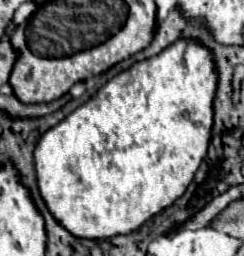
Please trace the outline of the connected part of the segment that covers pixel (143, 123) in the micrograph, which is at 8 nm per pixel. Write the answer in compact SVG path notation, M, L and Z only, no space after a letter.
M188 38L176 40L174 44L164 48L164 52L160 52L158 56L152 56L152 58L142 60L142 62L136 62L132 68L128 68L128 70L120 72L118 76L114 76L86 104L82 104L72 114L68 114L60 124L50 128L40 138L40 142L38 142L36 150L34 150L38 188L42 192L44 202L48 204L52 216L56 216L56 220L60 224L64 224L64 228L68 228L68 232L72 232L74 236L98 240L98 238L110 238L110 236L116 236L116 234L128 234L132 230L138 230L156 212L160 212L162 208L172 206L174 200L180 198L186 192L186 188L192 182L192 178L194 178L202 158L206 156L206 150L208 150L208 144L210 144L210 132L212 132L216 86L218 86L218 72L216 72L216 60L212 56L212 50L208 46L204 46L202 42L188 40Z

